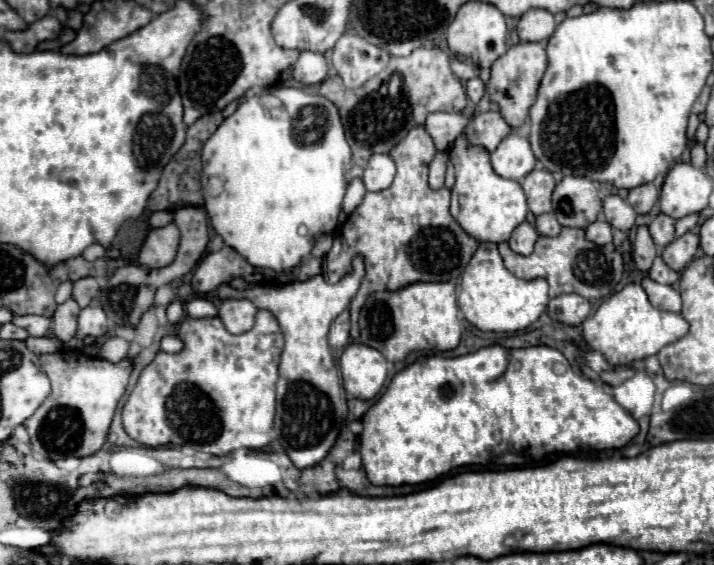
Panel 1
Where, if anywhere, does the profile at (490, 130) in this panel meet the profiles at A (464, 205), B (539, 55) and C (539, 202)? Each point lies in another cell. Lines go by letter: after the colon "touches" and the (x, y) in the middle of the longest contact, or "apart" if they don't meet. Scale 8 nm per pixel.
A: touches (474, 146)
B: touches (502, 117)
C: apart

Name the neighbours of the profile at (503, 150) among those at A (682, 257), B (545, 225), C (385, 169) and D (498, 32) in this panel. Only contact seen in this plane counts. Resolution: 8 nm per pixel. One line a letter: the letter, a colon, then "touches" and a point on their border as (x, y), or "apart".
A: apart
B: apart
C: apart
D: apart

